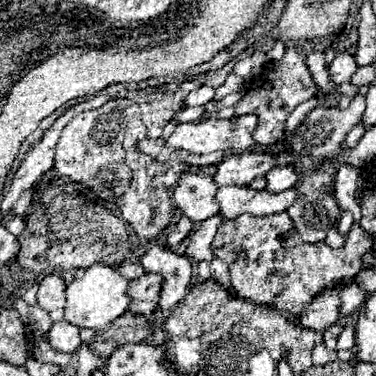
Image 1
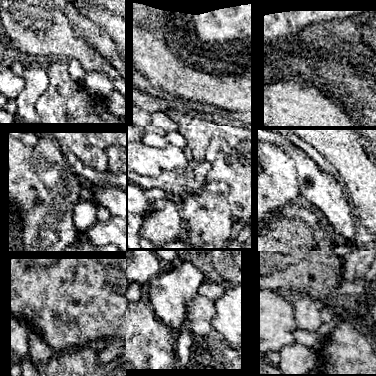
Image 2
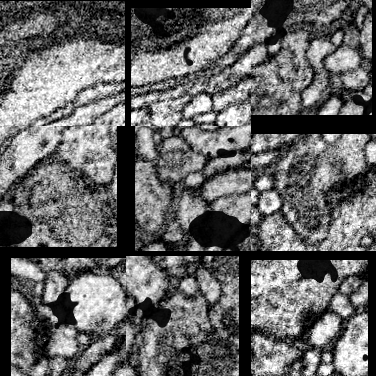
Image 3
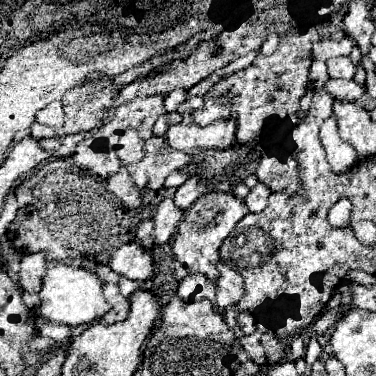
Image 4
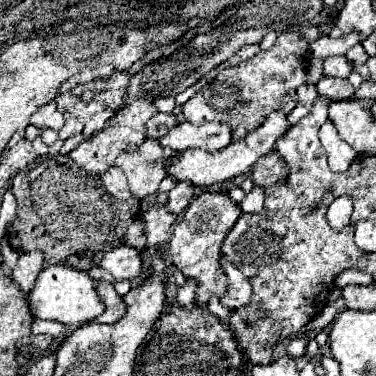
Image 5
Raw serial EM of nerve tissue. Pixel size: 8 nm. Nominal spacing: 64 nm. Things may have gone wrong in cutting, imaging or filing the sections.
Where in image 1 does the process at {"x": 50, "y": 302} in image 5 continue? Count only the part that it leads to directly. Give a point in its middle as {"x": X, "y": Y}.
{"x": 100, "y": 296}

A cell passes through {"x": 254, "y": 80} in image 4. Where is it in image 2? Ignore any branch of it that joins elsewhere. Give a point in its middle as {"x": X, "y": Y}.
{"x": 67, "y": 110}

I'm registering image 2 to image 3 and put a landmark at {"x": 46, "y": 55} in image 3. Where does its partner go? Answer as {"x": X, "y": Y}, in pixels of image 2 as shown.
{"x": 326, "y": 96}

